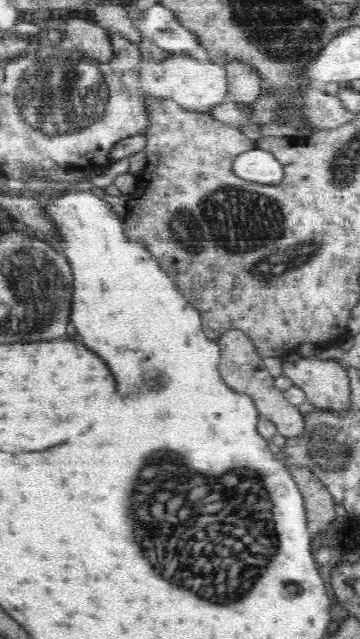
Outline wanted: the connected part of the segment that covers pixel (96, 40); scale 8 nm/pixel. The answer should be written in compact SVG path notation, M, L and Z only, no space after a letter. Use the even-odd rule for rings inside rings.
M78 17L67 18L63 35L68 44L99 63L107 63L113 57L110 36L97 23Z

